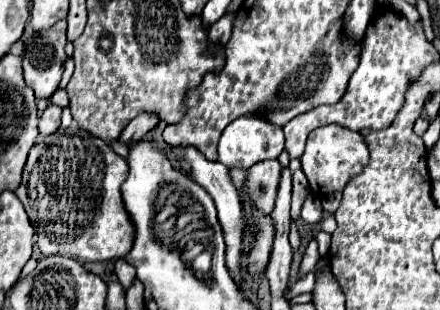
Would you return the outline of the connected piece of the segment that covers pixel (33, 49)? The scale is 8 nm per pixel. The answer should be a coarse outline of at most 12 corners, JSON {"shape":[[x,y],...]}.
{"shape":[[67,21],[23,43],[23,77],[51,97],[65,63]]}

